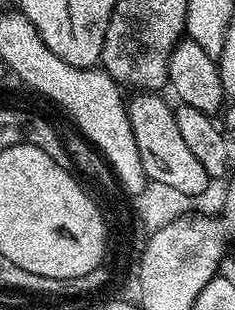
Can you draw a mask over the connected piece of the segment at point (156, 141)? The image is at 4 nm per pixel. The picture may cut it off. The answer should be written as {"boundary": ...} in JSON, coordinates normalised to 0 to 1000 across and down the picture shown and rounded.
{"boundary":[[[591,297],[574,319],[540,329],[540,371],[566,413],[566,452],[583,452],[583,490],[600,490],[600,542],[617,542],[630,577],[668,594],[719,594],[753,619],[817,632],[864,626],[881,613],[889,552],[855,519],[821,503],[800,468],[757,426],[736,342],[694,319],[677,297]]]}

